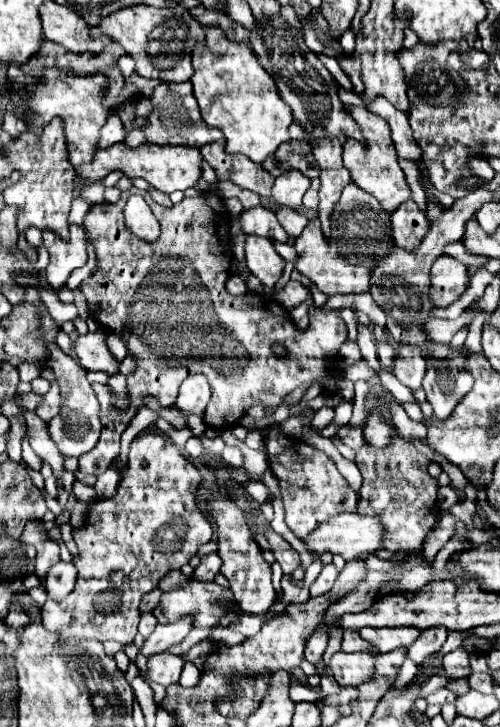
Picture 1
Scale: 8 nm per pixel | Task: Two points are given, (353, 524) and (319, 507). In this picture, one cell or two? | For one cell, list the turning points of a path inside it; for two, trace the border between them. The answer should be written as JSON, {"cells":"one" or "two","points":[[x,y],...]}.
{"cells":"two","points":[[302,539],[309,536],[320,524],[323,524],[330,518],[341,513],[355,512]]}

